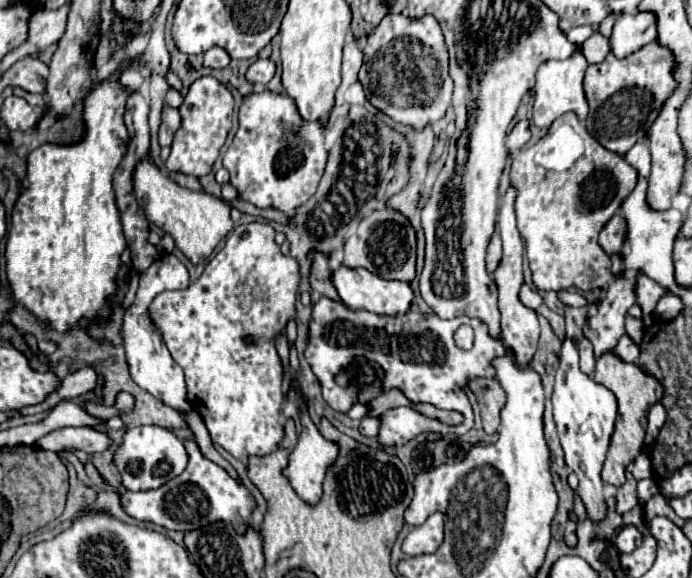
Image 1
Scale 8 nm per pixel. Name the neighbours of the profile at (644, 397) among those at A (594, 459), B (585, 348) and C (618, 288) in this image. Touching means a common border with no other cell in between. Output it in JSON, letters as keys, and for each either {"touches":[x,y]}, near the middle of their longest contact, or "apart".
{"A":{"touches":[614,423]},"B":{"touches":[594,367]},"C":{"touches":[604,353]}}

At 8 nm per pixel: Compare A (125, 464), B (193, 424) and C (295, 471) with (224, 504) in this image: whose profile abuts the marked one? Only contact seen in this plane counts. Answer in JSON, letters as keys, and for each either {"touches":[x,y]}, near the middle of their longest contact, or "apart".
{"A":{"touches":[169,479]},"B":{"touches":[214,461]},"C":"apart"}

